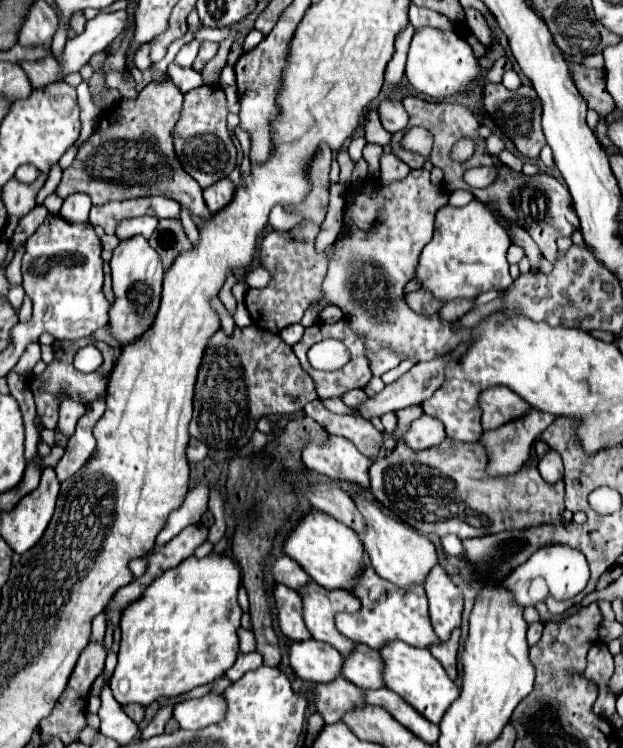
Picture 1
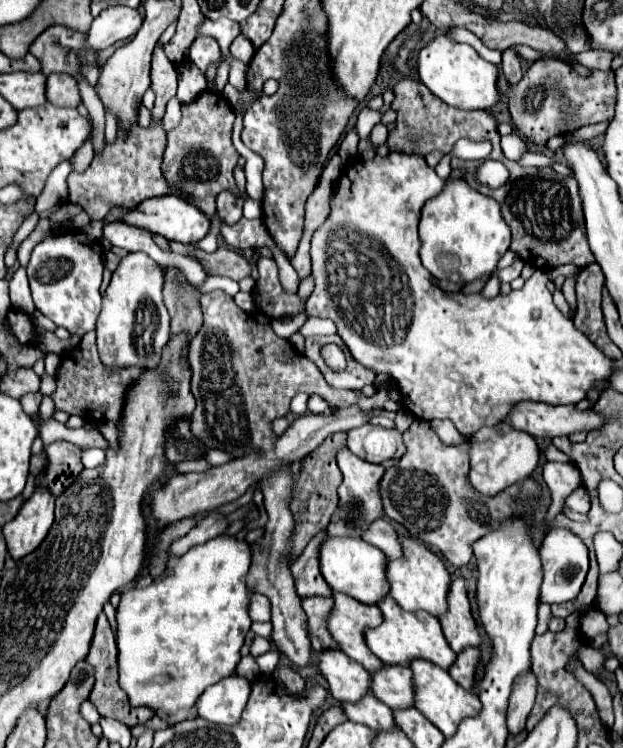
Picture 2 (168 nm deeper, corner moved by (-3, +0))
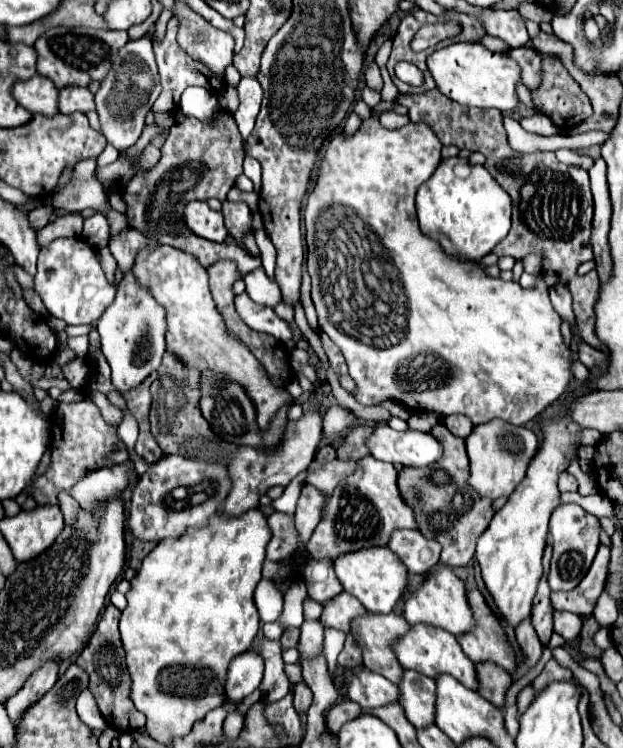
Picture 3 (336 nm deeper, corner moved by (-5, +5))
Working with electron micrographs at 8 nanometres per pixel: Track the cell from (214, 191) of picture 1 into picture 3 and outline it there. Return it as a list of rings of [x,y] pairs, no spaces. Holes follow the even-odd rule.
[[[224,201],[222,203],[222,215],[224,215],[224,223],[228,233],[240,241],[244,231],[248,231],[252,227],[252,215],[246,203],[232,203],[232,201]]]

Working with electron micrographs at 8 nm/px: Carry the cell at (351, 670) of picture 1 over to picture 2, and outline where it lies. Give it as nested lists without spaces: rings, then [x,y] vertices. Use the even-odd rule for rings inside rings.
[[[384,666],[382,670],[374,672],[372,694],[392,710],[414,706],[414,686],[412,686],[410,668]]]

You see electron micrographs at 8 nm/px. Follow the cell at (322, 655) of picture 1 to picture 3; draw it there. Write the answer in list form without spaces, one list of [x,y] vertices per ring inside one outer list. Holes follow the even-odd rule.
[[[360,667],[358,673],[352,673],[346,679],[346,695],[348,699],[356,701],[362,709],[374,709],[374,707],[382,707],[384,703],[396,701],[396,685],[392,681],[388,681],[386,677],[372,673],[366,667]]]

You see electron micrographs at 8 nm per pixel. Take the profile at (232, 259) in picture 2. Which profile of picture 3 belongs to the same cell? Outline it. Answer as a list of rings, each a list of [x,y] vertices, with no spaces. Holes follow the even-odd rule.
[[[220,111],[212,121],[200,121],[194,117],[186,117],[186,121],[170,127],[170,135],[162,147],[162,157],[154,169],[148,173],[138,173],[124,189],[124,201],[128,205],[130,225],[136,227],[146,237],[158,239],[164,245],[176,247],[184,253],[194,255],[204,269],[212,263],[230,259],[238,265],[238,273],[246,277],[250,271],[260,267],[260,257],[250,255],[238,243],[212,243],[204,241],[188,231],[182,221],[184,203],[194,200],[209,200],[218,197],[226,200],[228,191],[234,187],[236,177],[242,173],[244,161],[244,145],[238,133],[238,125],[228,111]]]

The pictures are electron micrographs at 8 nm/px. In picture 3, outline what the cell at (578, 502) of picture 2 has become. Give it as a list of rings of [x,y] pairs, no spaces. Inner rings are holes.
[[[560,505],[550,517],[550,535],[554,545],[554,555],[548,573],[548,585],[552,591],[572,591],[588,573],[594,549],[598,549],[598,519],[586,513],[580,505]]]

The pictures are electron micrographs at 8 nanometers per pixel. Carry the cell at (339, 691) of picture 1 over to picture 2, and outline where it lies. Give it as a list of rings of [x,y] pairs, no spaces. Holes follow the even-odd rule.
[[[372,694],[364,696],[358,704],[342,704],[342,708],[344,708],[348,720],[352,720],[352,722],[360,722],[374,730],[388,730],[388,732],[390,732],[390,728],[396,728],[392,710]]]

